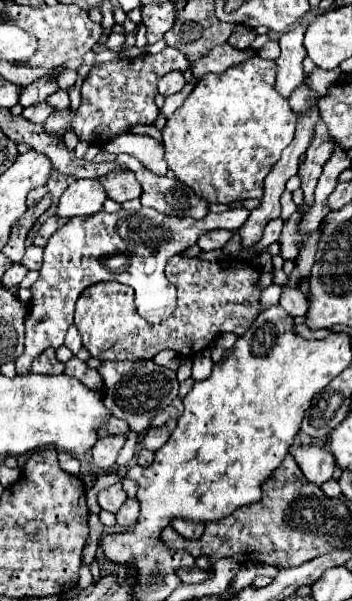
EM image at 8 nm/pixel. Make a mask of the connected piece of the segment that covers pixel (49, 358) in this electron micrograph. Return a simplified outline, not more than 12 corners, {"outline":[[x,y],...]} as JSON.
{"outline":[[46,350],[32,362],[34,374],[62,374],[64,364],[54,350]]}

